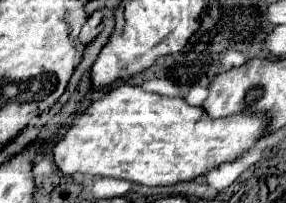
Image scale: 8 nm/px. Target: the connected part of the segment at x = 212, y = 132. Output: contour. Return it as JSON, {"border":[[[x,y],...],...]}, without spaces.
{"border":[[[119,85],[93,101],[87,111],[77,117],[67,133],[53,147],[53,161],[63,175],[89,175],[89,177],[113,177],[125,179],[139,185],[173,185],[181,181],[191,181],[221,163],[235,161],[245,149],[253,147],[257,139],[263,137],[267,127],[265,115],[237,113],[223,119],[211,119],[201,107],[191,107],[181,97],[163,97],[141,87]]]}

